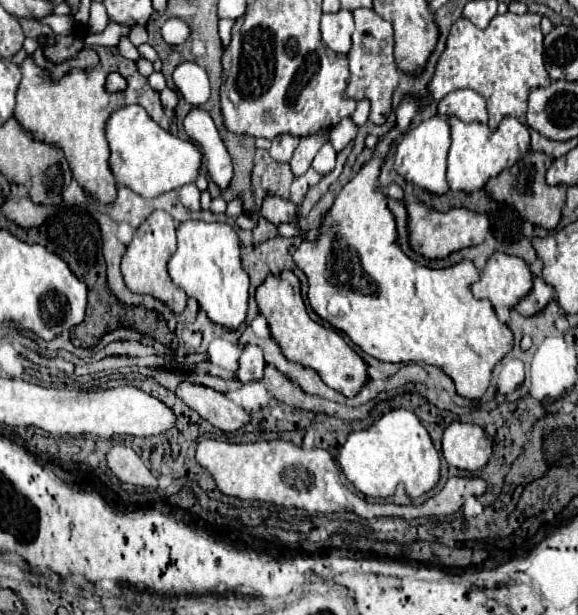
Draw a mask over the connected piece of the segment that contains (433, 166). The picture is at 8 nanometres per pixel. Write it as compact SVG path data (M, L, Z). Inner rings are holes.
M431 117L427 121L423 121L421 125L417 125L415 129L411 129L401 143L397 145L397 153L395 153L395 171L409 183L429 191L429 193L437 193L437 195L445 195L449 191L447 179L445 179L445 171L447 171L447 151L451 145L449 139L451 131L449 131L449 123L445 117Z

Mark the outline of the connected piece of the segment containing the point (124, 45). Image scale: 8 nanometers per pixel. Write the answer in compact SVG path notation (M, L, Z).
M123 37L123 39L119 41L117 49L119 49L119 53L121 53L125 59L131 59L131 61L137 61L137 59L139 59L139 51L137 51L137 47L135 47L127 37Z

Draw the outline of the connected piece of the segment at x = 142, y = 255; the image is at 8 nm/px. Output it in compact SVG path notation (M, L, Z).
M153 211L135 231L131 245L127 247L127 251L123 255L121 271L123 271L123 279L125 279L125 285L129 287L129 291L151 295L151 297L163 301L173 313L183 313L187 295L179 287L173 287L173 281L169 279L169 273L167 273L167 261L171 259L171 255L177 249L175 231L177 231L177 223L173 221L173 217L169 213Z

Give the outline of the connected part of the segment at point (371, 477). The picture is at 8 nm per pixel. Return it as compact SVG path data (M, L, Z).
M395 409L383 415L369 429L351 433L341 447L339 465L353 487L365 497L387 499L399 485L403 485L405 493L417 499L429 493L439 483L441 457L415 413L407 409Z

